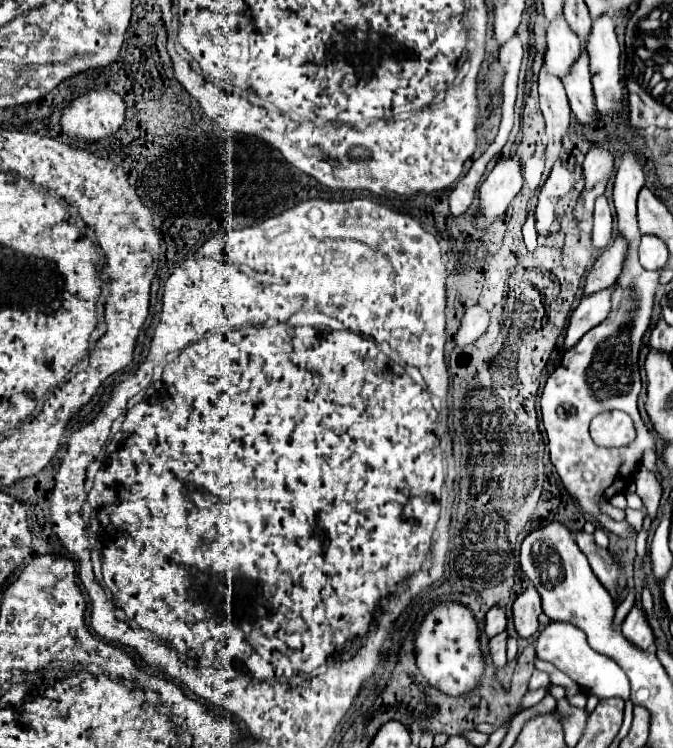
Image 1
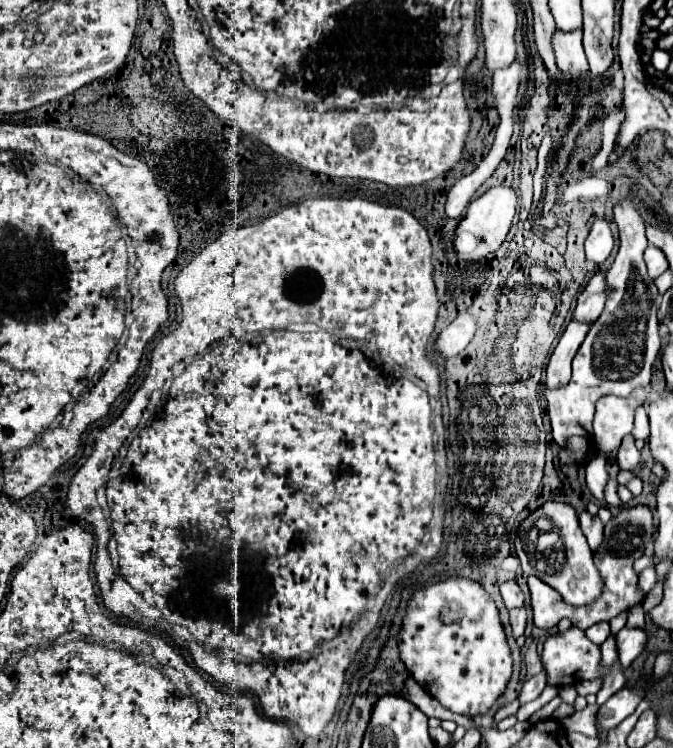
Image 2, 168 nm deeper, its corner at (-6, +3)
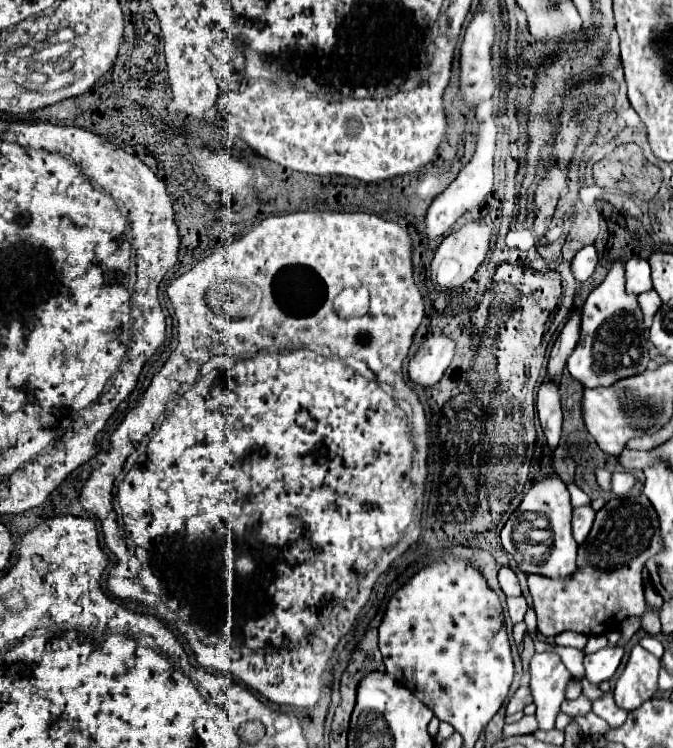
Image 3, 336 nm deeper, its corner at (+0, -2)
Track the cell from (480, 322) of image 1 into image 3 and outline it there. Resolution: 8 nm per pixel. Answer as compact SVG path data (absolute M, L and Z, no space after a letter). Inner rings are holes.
M445 335L427 337L421 343L415 357L409 361L409 367L407 367L409 379L413 383L421 385L423 389L433 387L443 377L453 355L455 355L453 339L449 339Z

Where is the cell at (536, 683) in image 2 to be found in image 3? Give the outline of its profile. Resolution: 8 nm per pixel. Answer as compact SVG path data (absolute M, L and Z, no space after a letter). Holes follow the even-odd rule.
M521 685L521 687L515 691L515 695L509 699L509 703L507 703L507 715L513 715L513 713L521 711L521 709L523 709L525 705L529 705L529 703L533 703L531 691L529 691L527 685Z

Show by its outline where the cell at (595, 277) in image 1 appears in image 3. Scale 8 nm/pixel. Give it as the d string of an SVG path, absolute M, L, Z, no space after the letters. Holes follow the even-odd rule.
M573 313L571 319L567 321L567 325L563 327L563 331L559 333L553 349L551 349L549 365L547 365L547 379L559 381L559 377L565 369L567 357L571 355L577 341L579 341L579 313Z

